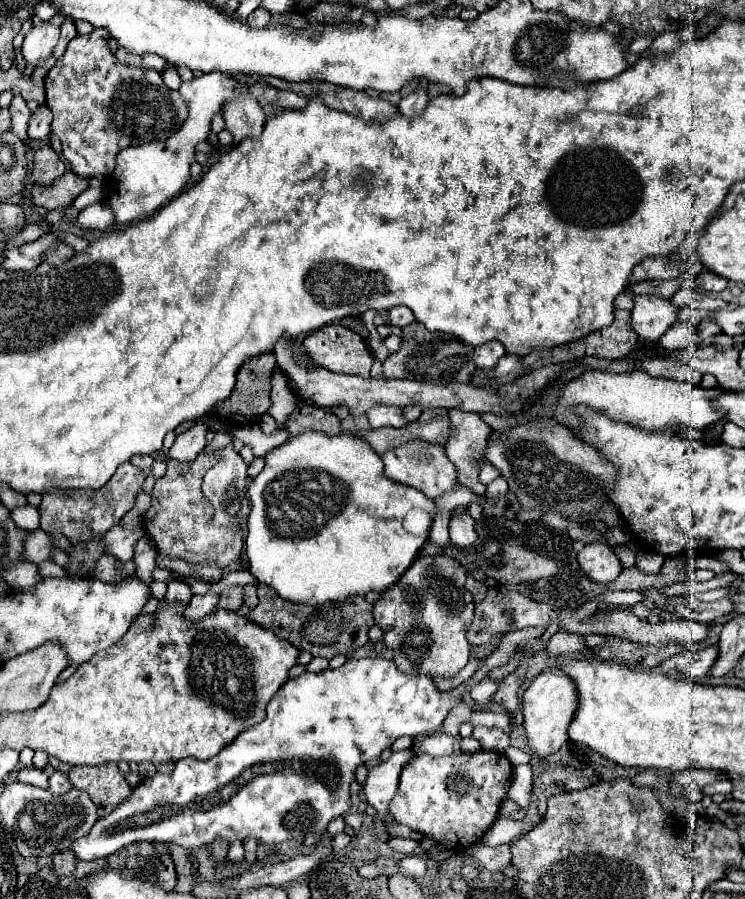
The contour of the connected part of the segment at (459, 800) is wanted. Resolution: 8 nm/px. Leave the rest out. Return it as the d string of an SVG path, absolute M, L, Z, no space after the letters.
M456 752L440 758L416 754L402 770L390 812L400 824L436 840L436 844L452 850L462 846L462 850L466 850L480 842L486 830L496 822L512 778L514 766L502 752Z

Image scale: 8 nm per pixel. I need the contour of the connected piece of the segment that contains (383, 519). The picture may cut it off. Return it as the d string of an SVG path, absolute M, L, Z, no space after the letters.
M304 432L304 434L292 436L286 444L282 444L282 446L278 446L272 452L266 454L266 466L252 480L252 484L248 488L248 494L250 494L250 504L252 504L252 510L250 510L250 516L248 516L248 538L246 538L246 556L248 556L248 562L250 562L250 572L254 574L254 578L258 582L274 588L284 600L298 602L298 604L340 602L340 600L346 600L348 596L356 596L356 594L366 596L370 590L378 590L378 592L388 590L412 566L418 550L428 540L428 532L430 532L432 520L436 516L434 500L426 498L416 488L410 488L410 486L388 480L384 476L382 458L362 438L356 438L352 434L328 436L328 434L322 434L322 432Z

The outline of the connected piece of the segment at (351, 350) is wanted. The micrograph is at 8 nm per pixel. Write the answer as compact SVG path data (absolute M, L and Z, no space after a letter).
M328 324L320 332L308 334L304 346L310 358L330 372L370 378L372 354L364 338L346 326Z

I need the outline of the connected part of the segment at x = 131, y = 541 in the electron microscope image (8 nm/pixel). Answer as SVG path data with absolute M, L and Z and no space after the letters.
M114 526L110 532L102 536L102 546L106 552L116 556L118 560L126 562L134 556L134 544L144 536L142 528L122 528Z

